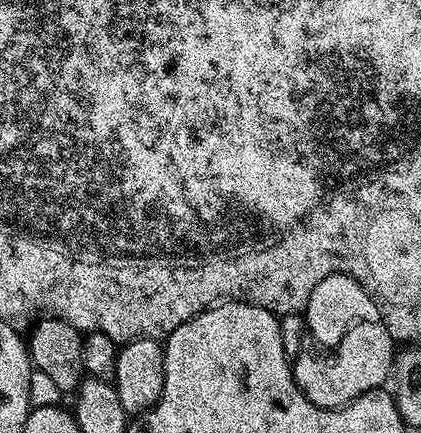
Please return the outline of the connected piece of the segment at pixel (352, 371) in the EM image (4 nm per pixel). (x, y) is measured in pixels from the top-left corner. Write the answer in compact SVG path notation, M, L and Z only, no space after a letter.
M366 324L360 329L353 328L339 353L328 355L321 351L315 338L307 331L302 334L297 357L294 357L293 377L299 389L315 406L323 409L339 409L348 405L366 391L381 388L391 376L395 360L396 343L384 325Z

